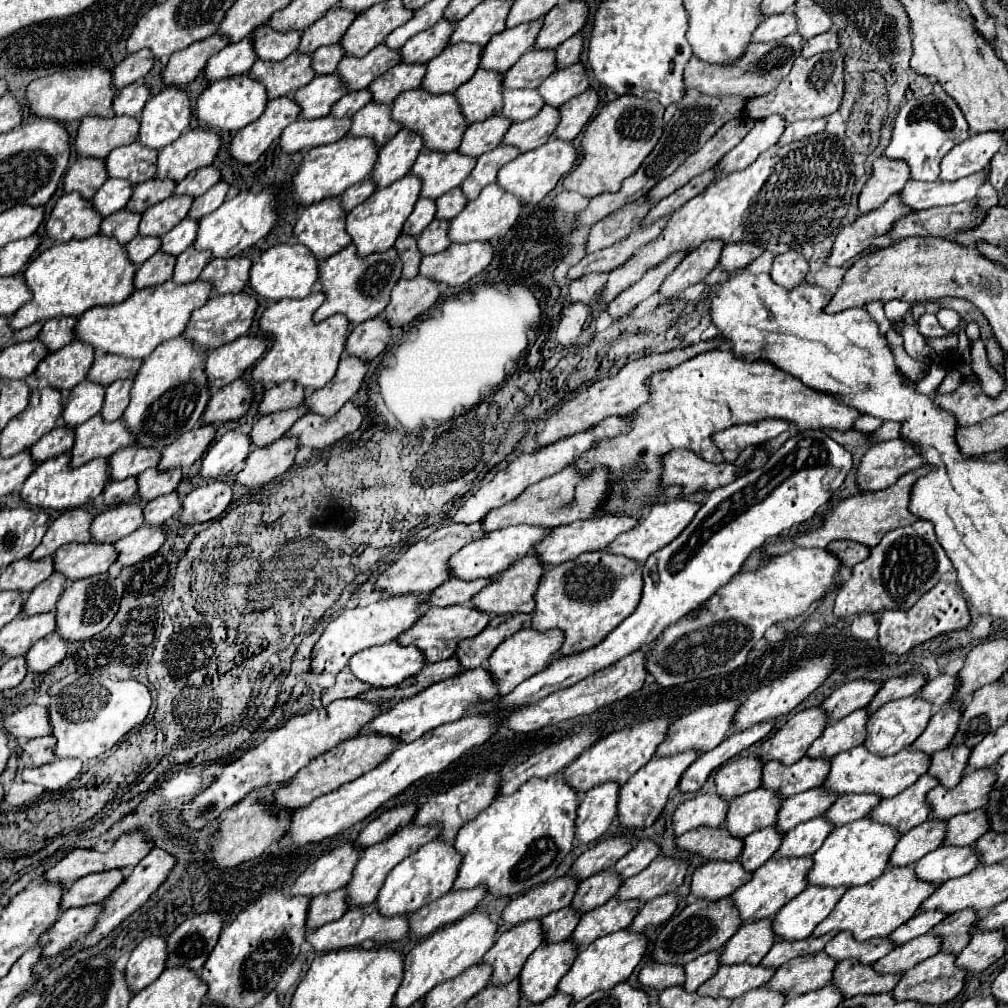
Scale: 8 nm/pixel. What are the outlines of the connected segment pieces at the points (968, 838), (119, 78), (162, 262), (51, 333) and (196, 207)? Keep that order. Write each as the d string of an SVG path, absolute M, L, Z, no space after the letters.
M977 809L971 813L961 813L947 821L943 845L969 847L985 831L987 831L987 819L983 819L983 809Z
M137 51L135 55L127 55L119 63L119 67L115 67L111 71L113 87L123 89L129 83L135 83L135 81L143 79L149 73L151 67L153 67L153 55L149 51Z
M161 251L155 253L153 257L149 257L137 271L133 277L133 287L135 289L145 289L145 287L155 287L165 283L167 279L171 279L171 271L175 265L175 257L173 255L163 255Z
M49 319L39 333L39 341L45 345L47 351L59 351L73 341L71 327L75 325L75 321L77 319Z
M219 181L217 185L213 185L205 195L193 199L193 205L191 205L189 213L187 213L187 219L197 221L197 219L201 219L201 217L213 213L213 211L225 201L227 191L229 191L229 185L223 183L223 181Z

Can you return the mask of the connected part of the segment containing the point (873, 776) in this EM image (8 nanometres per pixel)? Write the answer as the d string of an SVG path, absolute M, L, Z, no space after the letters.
M859 745L849 751L843 751L831 759L831 771L829 771L827 779L823 781L821 789L829 791L837 797L851 795L851 793L873 793L879 797L895 797L897 793L901 793L903 789L913 785L923 773L927 773L929 761L931 761L929 755L925 755L921 751L913 753L911 747L899 751L893 757L875 757L863 745Z

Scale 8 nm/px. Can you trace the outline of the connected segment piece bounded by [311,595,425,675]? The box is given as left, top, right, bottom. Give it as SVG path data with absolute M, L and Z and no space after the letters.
M391 595L385 597L377 603L371 603L367 607L355 607L355 609L345 609L339 617L335 617L321 639L317 641L313 649L313 663L311 669L315 673L339 673L343 667L349 665L351 655L357 651L363 651L367 647L375 645L385 645L397 639L403 631L413 627L425 613L425 599L421 595Z

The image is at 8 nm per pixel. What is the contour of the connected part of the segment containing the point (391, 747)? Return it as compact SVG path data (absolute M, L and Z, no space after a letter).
M375 731L361 733L353 739L347 739L347 743L339 743L339 747L327 751L327 755L319 755L319 759L313 759L307 767L303 767L303 771L299 771L299 775L295 775L285 789L279 789L275 793L275 799L277 799L279 807L285 807L285 809L307 807L313 799L327 795L335 789L339 789L341 785L355 781L363 773L375 769L381 761L385 761L397 749L397 745L401 745L401 741L397 737L381 735Z

